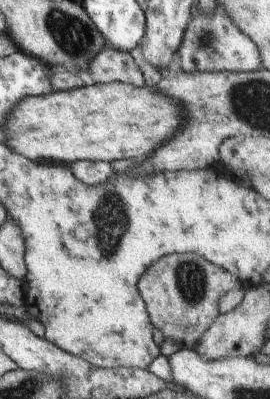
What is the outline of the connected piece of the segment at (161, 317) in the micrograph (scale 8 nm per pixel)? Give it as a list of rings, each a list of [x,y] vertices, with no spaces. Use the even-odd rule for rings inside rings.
[[[180,253],[180,255],[166,255],[160,261],[156,261],[142,277],[138,283],[140,296],[147,306],[147,311],[156,329],[164,334],[164,338],[170,342],[180,345],[180,349],[188,349],[194,346],[198,339],[212,326],[212,323],[221,315],[219,311],[220,299],[230,290],[241,287],[241,282],[232,276],[232,273],[204,261],[202,257],[194,253]]]

